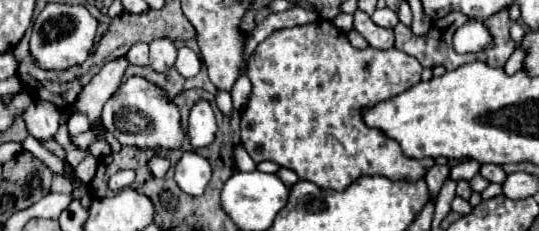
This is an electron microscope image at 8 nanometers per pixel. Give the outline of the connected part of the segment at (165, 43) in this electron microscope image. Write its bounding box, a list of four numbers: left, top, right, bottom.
[149,40,177,72]

